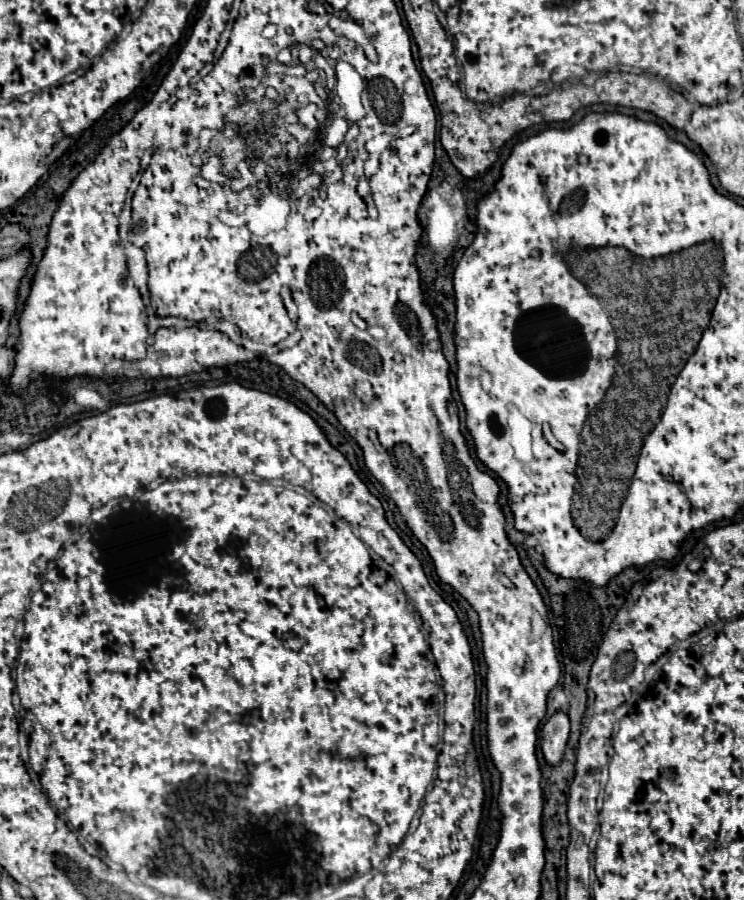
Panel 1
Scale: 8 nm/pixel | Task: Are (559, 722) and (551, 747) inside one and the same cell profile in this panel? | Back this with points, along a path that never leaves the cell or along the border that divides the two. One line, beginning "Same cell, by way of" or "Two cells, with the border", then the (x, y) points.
Same cell, by way of (552, 747)

